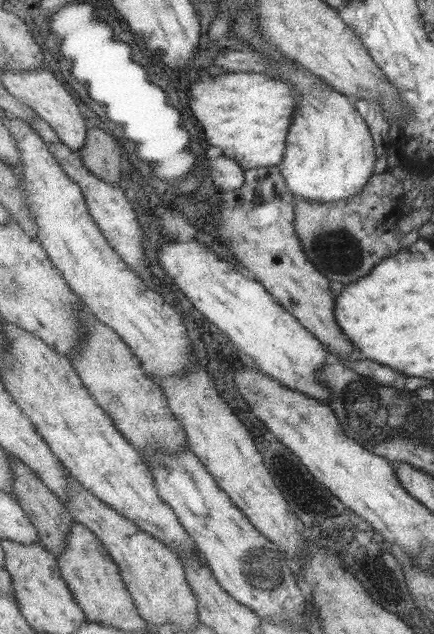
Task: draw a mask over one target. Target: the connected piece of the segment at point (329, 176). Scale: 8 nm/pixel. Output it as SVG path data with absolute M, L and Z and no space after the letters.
M274 60L271 77L290 84L297 93L294 113L286 136L286 151L279 165L289 190L296 196L321 202L346 199L362 191L366 182L374 175L372 172L377 156L368 124L358 113L354 101L343 93L326 87L324 83L320 83L318 77L308 77L304 73L304 68L294 60Z

